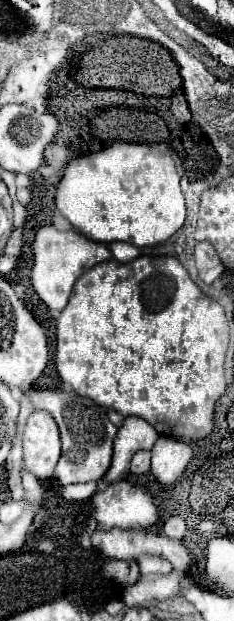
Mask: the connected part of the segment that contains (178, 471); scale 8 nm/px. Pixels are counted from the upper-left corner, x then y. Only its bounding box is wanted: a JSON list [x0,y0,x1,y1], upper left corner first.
[151,435,193,487]

